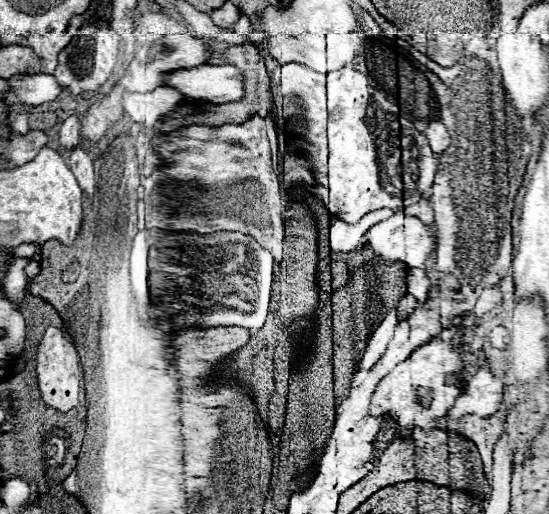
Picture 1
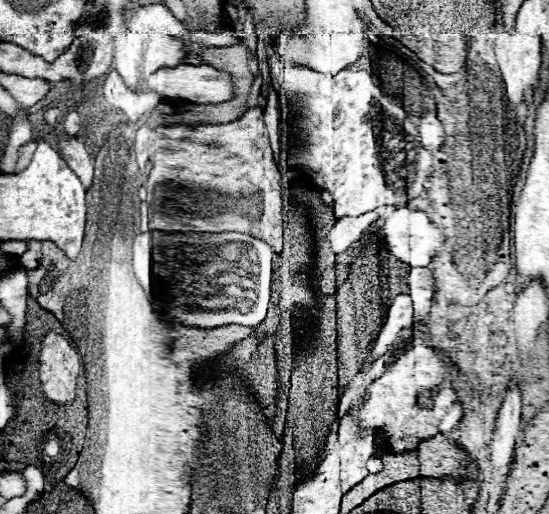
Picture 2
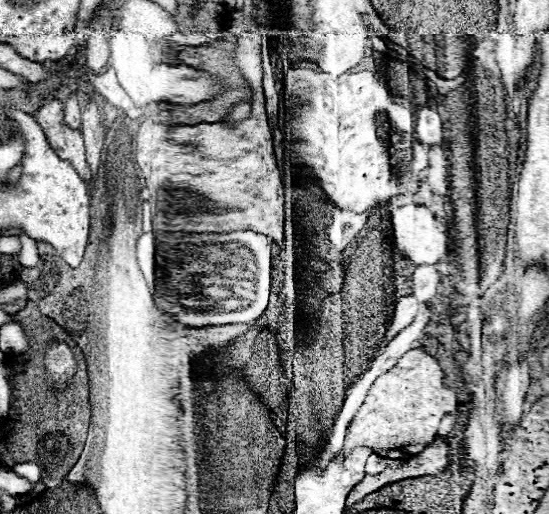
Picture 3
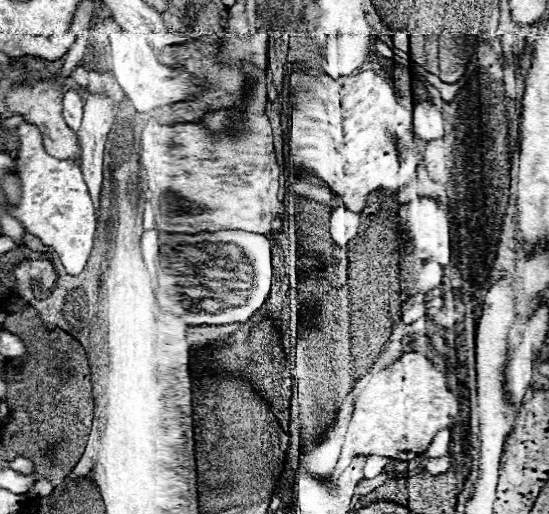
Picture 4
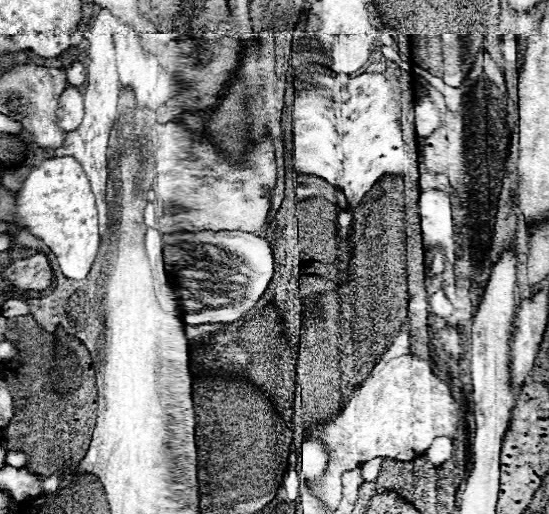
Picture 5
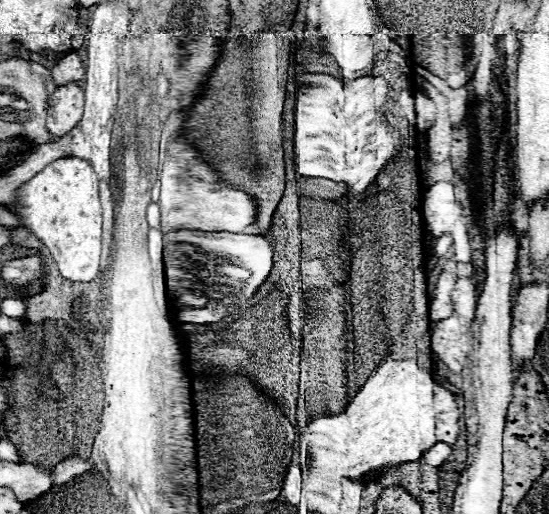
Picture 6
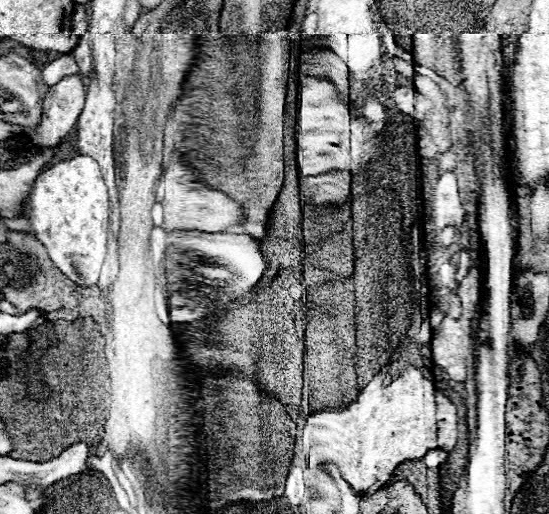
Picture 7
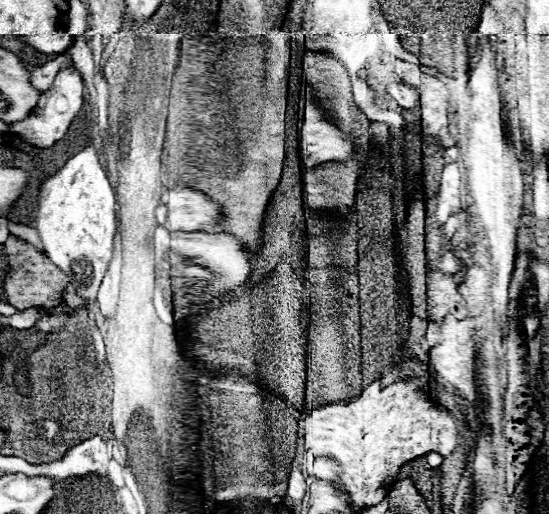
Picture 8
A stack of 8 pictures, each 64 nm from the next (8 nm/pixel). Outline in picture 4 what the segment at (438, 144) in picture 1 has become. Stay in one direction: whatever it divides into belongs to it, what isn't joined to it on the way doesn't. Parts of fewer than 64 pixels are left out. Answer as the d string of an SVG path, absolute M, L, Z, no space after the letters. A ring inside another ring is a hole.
M422 100L414 106L414 136L420 142L442 138L444 126L442 126L442 114L440 110L430 104L428 100Z

